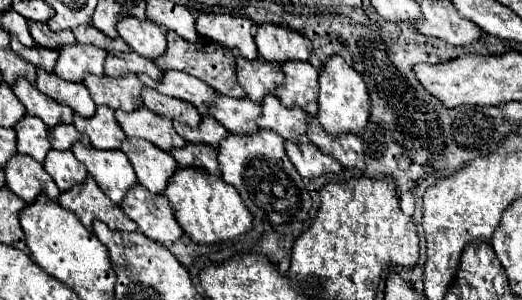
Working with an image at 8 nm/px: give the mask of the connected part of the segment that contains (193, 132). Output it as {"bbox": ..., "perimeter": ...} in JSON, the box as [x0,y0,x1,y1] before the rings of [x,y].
{"bbox":[173,115,227,147],"perimeter":[[[203,115],[201,123],[197,127],[187,127],[179,121],[173,121],[173,127],[181,137],[185,137],[185,141],[189,141],[189,143],[209,143],[213,147],[217,147],[219,141],[225,139],[225,135],[227,135],[227,129],[223,129],[219,125],[219,121],[215,121],[211,115]]]}

